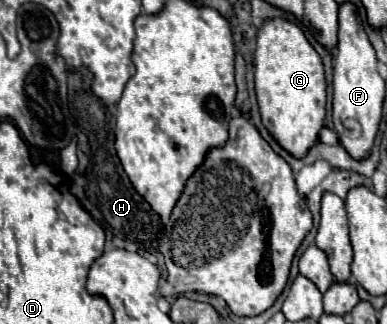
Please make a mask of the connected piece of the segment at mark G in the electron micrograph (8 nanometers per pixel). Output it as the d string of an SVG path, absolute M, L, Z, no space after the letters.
M282 18L264 22L254 52L254 80L262 124L288 154L300 160L324 128L326 80L320 56L296 24Z

